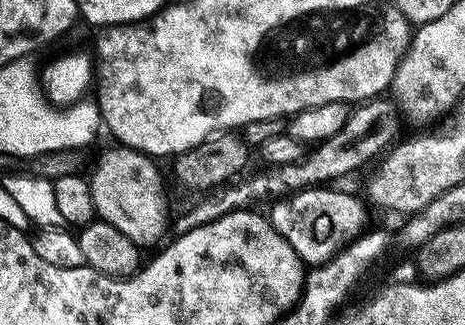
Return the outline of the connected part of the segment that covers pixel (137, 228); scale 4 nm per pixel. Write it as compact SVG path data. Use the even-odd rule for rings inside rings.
M130 148L115 149L119 150L109 151L95 176L89 180L96 215L102 221L113 224L117 232L125 232L125 236L129 236L129 240L136 242L140 248L158 247L168 237L167 198L163 195L159 172L148 155Z

